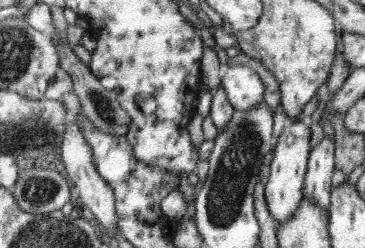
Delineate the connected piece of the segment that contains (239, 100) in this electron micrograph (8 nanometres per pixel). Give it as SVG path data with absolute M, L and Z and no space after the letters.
M232 64L228 67L221 85L228 101L235 110L249 110L264 102L264 83L258 73L250 67Z

